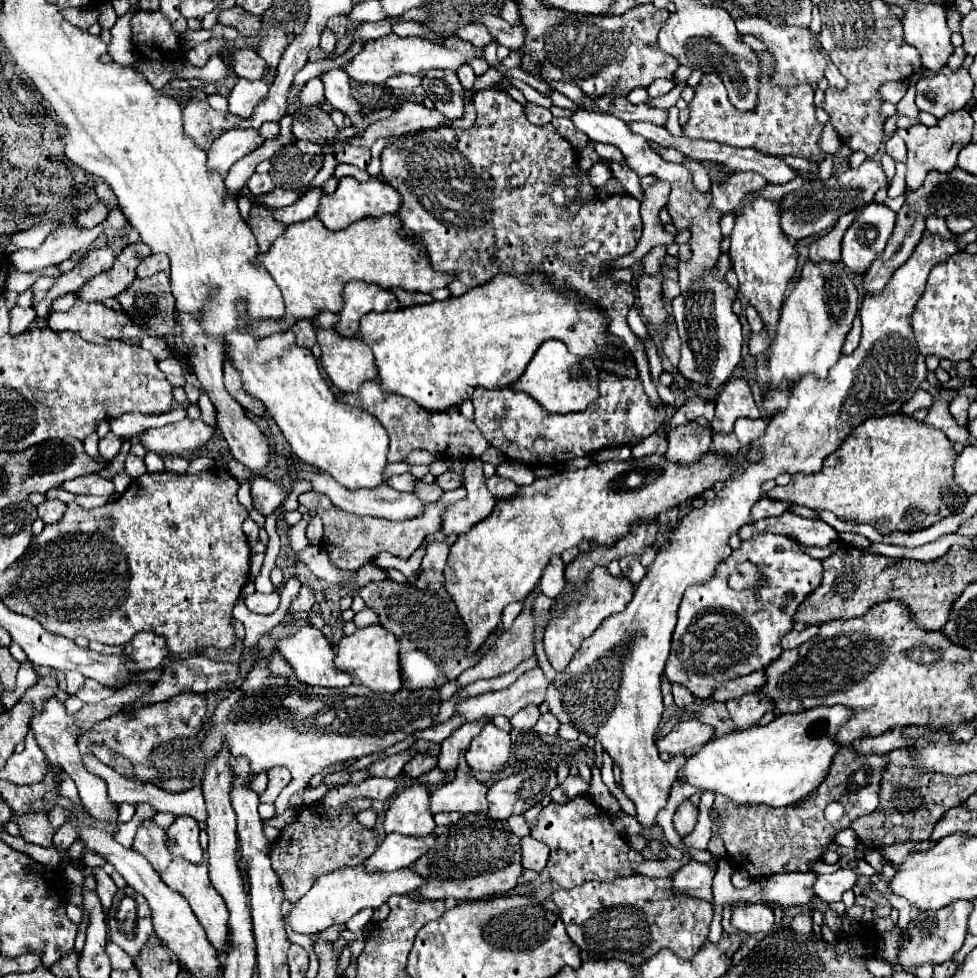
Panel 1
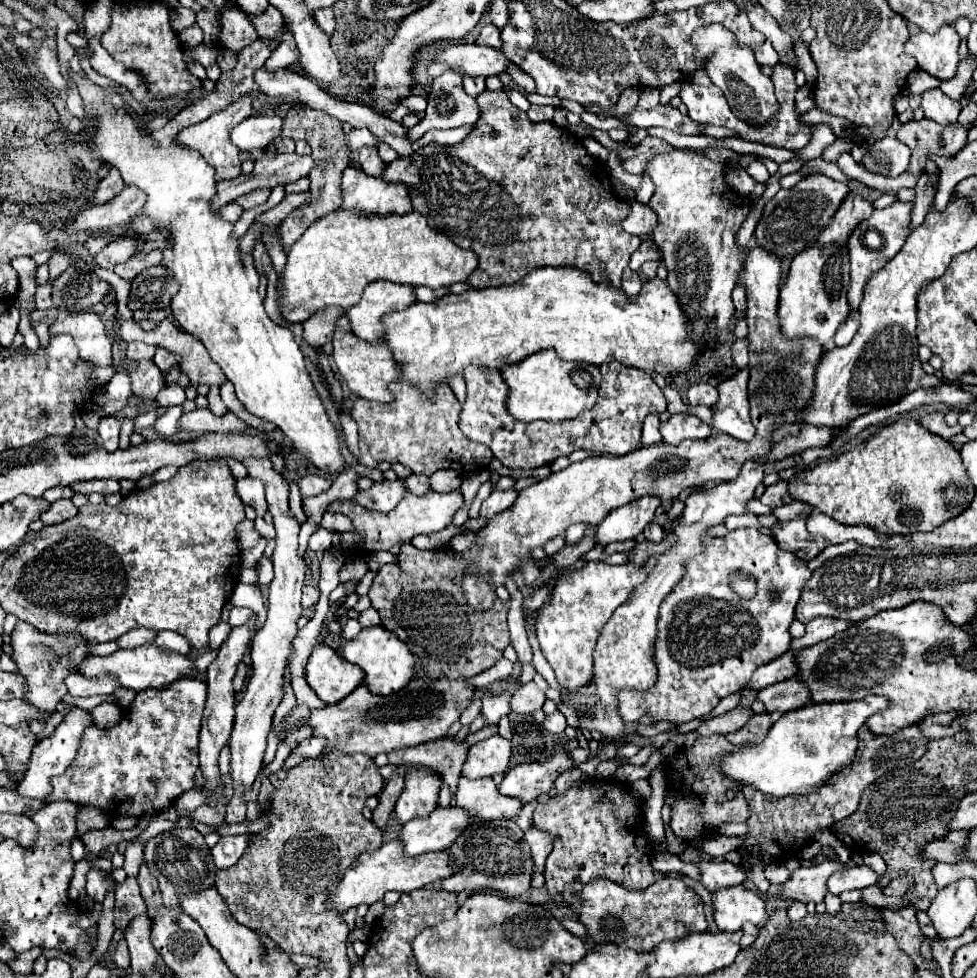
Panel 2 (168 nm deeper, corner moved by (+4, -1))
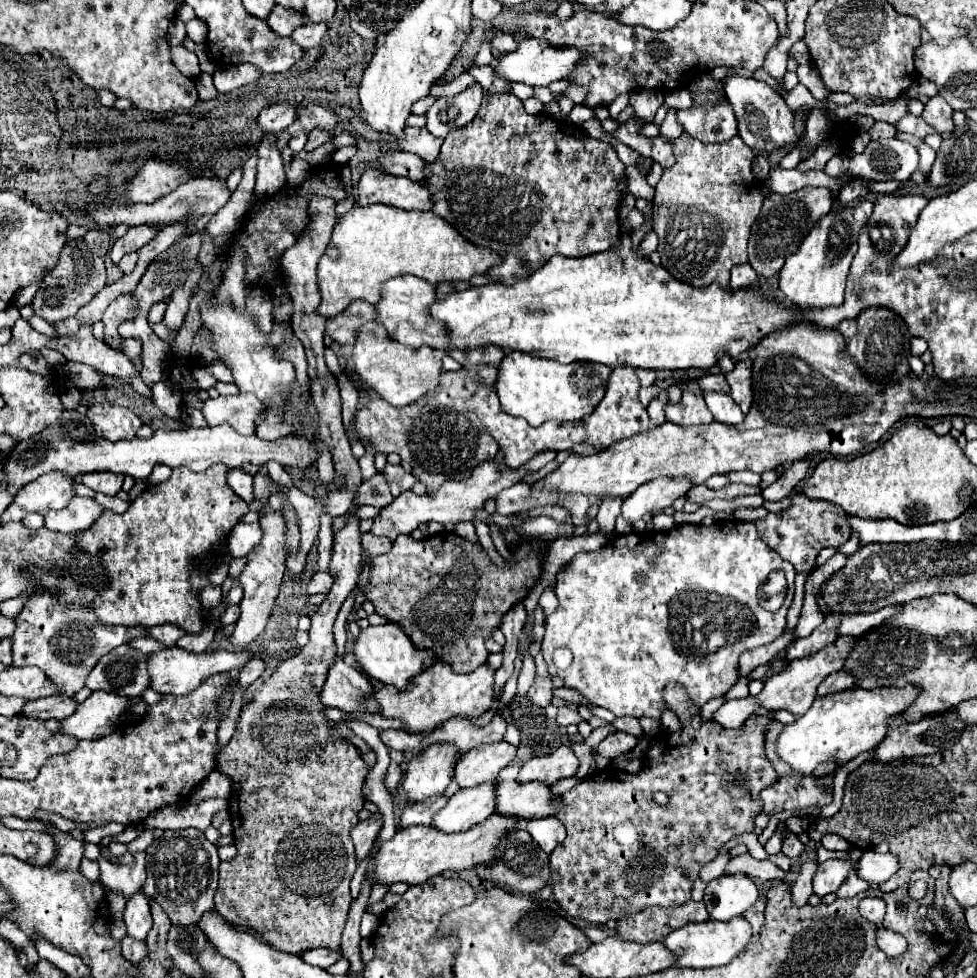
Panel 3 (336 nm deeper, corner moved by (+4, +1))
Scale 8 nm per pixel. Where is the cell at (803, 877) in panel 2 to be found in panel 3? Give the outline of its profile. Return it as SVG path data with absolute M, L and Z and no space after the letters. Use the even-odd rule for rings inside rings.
M850 849L846 859L828 859L826 863L818 865L818 871L814 875L814 893L826 895L840 889L840 885L846 881L850 871L856 871L862 859L862 849Z

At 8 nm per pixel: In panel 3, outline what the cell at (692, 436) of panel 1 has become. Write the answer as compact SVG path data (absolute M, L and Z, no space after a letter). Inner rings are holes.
M684 391L682 399L678 403L666 405L666 419L676 425L684 425L684 427L714 421L712 413L708 411L708 407L704 403L704 397L692 393L692 391Z

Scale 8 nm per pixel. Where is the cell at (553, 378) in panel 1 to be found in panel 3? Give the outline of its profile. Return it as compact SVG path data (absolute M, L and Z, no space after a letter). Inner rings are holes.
M512 351L498 367L496 393L500 409L508 415L522 417L538 427L548 419L582 419L590 415L602 401L612 369L600 363L574 361L562 365L554 359L538 359L520 351Z

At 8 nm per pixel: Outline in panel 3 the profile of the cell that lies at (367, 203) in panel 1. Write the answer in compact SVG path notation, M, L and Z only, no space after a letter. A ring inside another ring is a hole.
M368 169L362 175L358 183L358 203L362 207L384 203L404 211L432 209L432 197L424 183L414 183L406 177L394 177L378 169Z

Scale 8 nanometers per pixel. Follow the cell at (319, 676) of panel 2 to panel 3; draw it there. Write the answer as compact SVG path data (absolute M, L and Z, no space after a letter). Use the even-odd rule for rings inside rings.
M336 657L334 667L330 667L320 701L326 707L336 707L346 713L380 713L368 677L352 665L346 665L340 657Z

